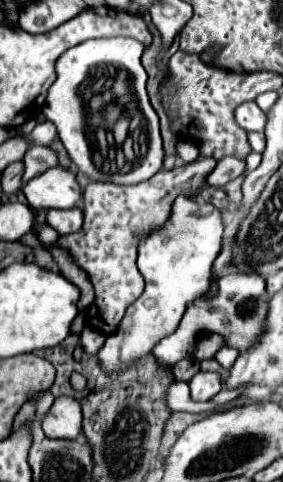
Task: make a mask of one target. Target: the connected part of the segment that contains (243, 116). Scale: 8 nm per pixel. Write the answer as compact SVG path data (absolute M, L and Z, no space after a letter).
M249 101L235 109L235 121L245 131L265 131L267 115L257 107L257 103Z

